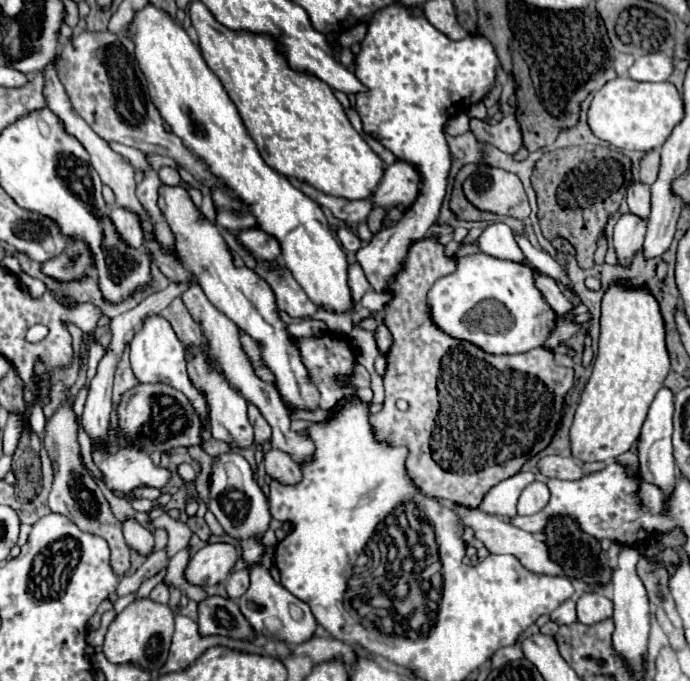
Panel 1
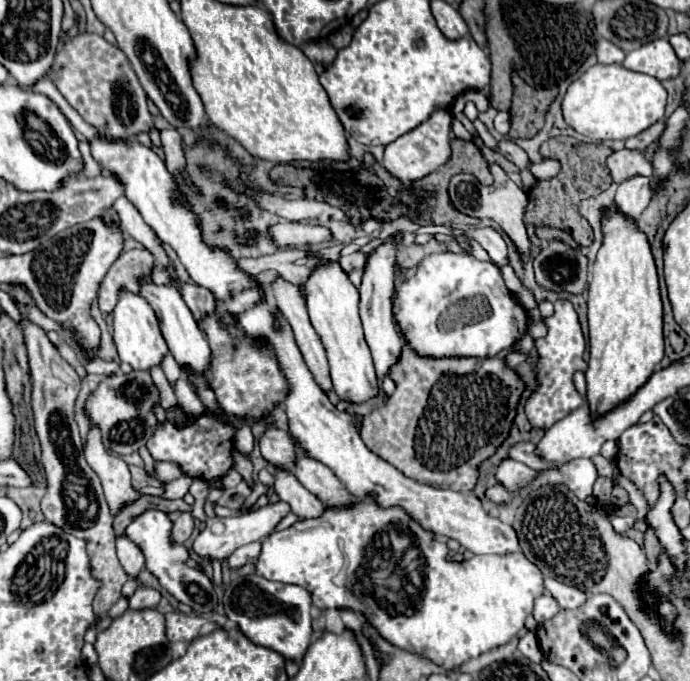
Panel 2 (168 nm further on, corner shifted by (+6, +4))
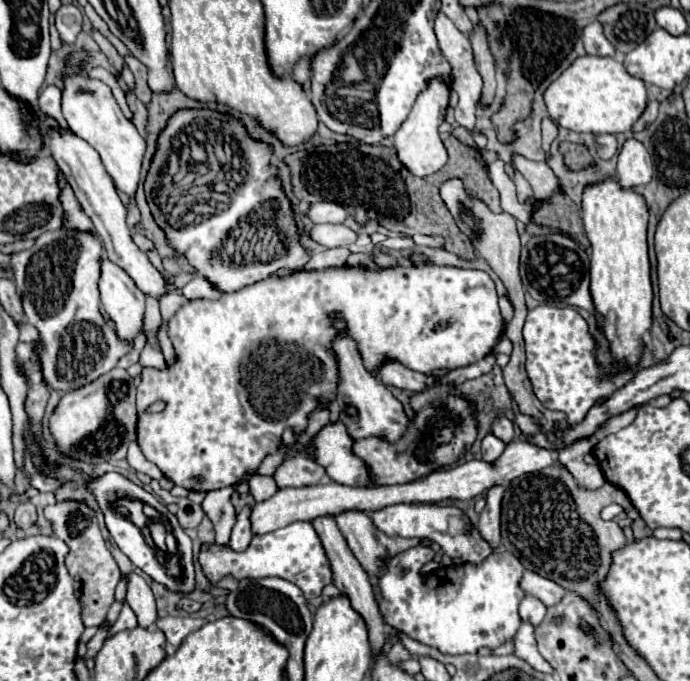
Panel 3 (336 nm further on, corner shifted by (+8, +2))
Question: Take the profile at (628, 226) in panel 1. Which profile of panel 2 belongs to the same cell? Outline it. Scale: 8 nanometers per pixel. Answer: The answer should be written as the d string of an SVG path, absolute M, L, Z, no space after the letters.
M636 174L618 184L614 204L616 204L616 208L622 208L622 212L626 212L626 216L630 216L632 220L638 220L638 216L650 202L650 196L652 196L650 178Z

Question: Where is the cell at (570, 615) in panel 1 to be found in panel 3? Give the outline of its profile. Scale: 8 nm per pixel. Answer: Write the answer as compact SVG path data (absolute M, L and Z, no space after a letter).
M530 594L524 596L524 600L520 602L520 616L524 622L538 626L544 620L544 614L546 614L546 606L538 598L532 598Z

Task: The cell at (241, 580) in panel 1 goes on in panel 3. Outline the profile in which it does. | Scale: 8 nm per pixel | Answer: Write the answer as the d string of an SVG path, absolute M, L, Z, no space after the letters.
M244 506L240 512L238 512L238 522L236 526L232 528L232 538L230 538L230 548L240 552L240 550L246 550L252 542L252 532L250 532L250 506Z

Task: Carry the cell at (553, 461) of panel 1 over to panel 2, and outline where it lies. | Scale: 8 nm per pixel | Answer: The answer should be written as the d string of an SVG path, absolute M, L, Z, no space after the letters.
M518 442L508 450L508 454L510 454L510 458L514 458L514 460L518 460L518 462L522 462L522 464L534 468L534 470L544 470L544 468L550 466L534 454L534 444L532 442Z

